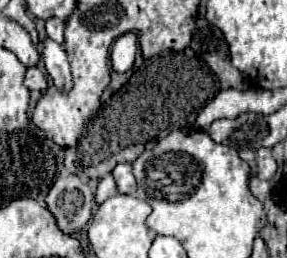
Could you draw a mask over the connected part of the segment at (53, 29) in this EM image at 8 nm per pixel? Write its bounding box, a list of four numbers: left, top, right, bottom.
[45,18,65,44]

